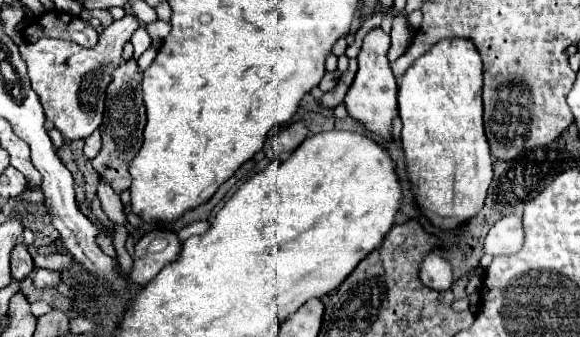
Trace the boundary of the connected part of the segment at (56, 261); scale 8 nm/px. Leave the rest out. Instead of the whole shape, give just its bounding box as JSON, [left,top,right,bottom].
[32,254,73,272]

